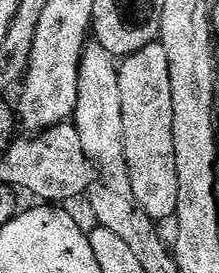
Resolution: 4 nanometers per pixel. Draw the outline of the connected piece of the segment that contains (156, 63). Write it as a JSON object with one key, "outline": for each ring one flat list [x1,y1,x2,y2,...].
{"outline":[[159,41,120,60,119,93,123,97,123,145,127,149,127,170,131,172,135,201,154,221,172,220,179,205,179,176,175,174,175,140,171,134,171,65,167,65,167,49]]}

